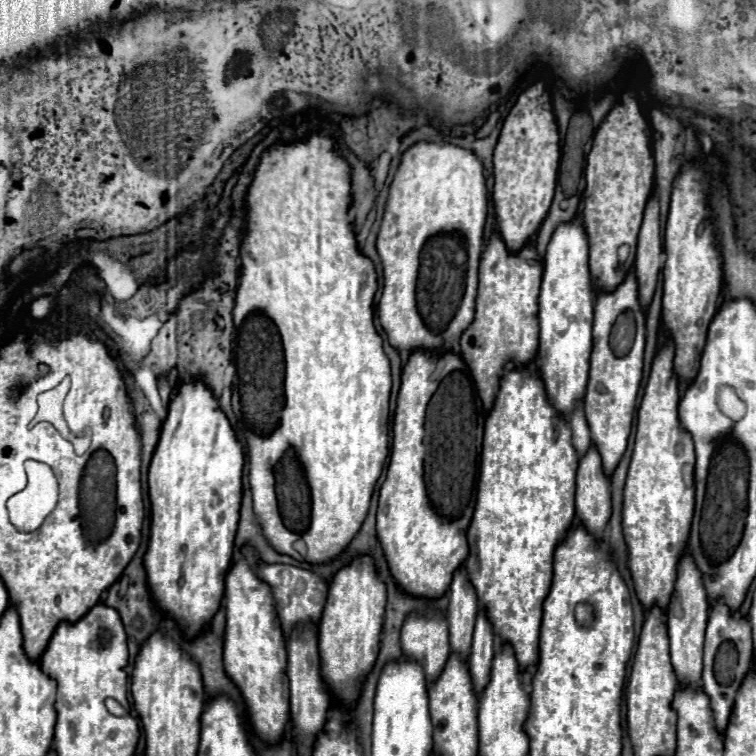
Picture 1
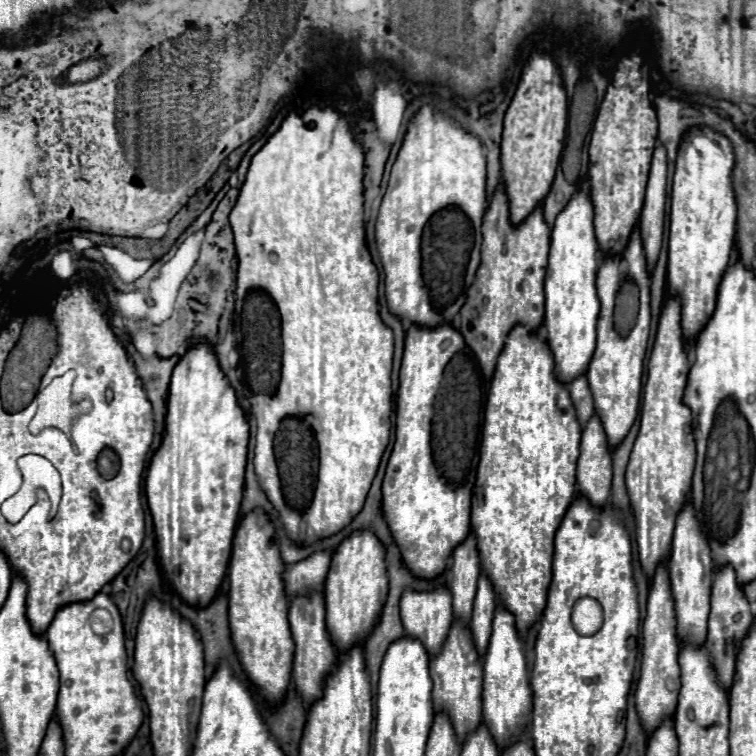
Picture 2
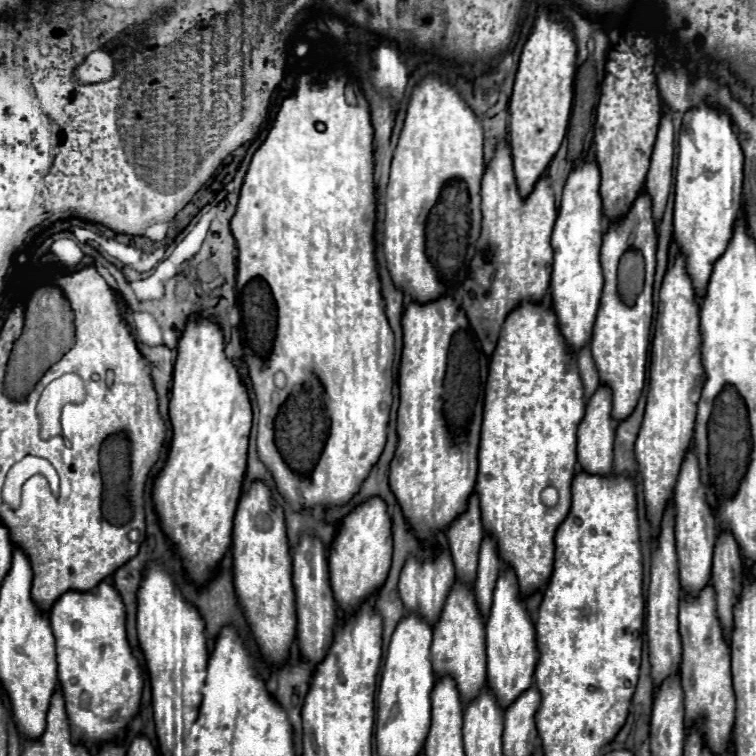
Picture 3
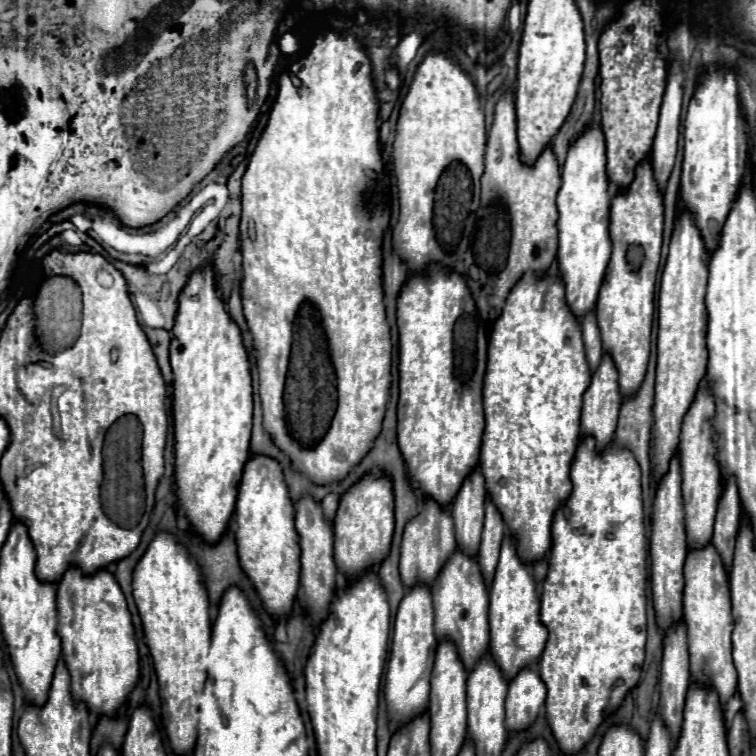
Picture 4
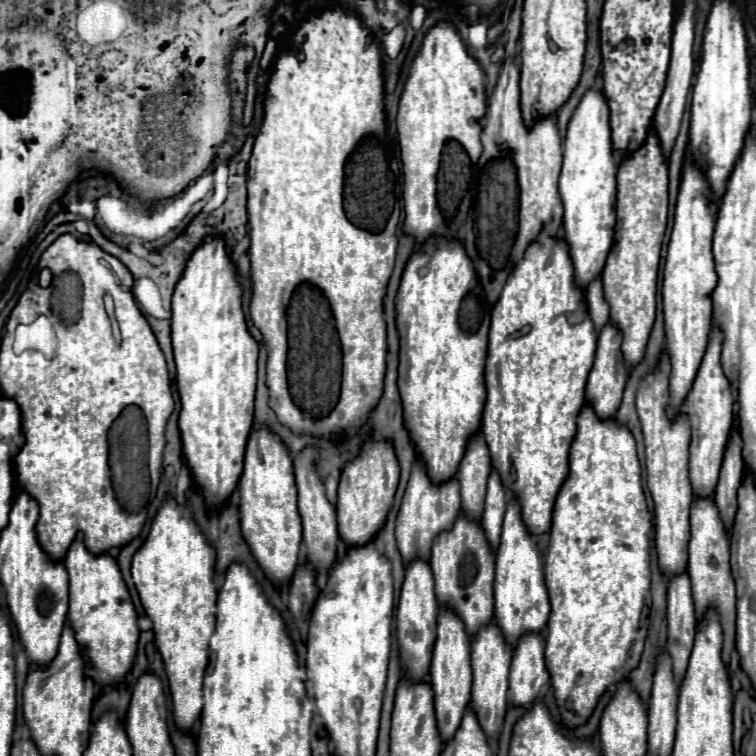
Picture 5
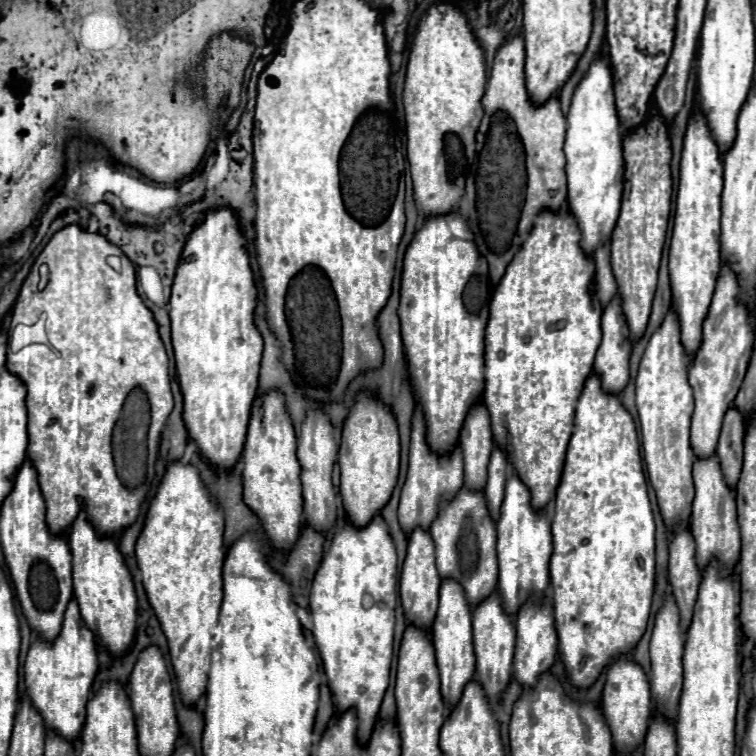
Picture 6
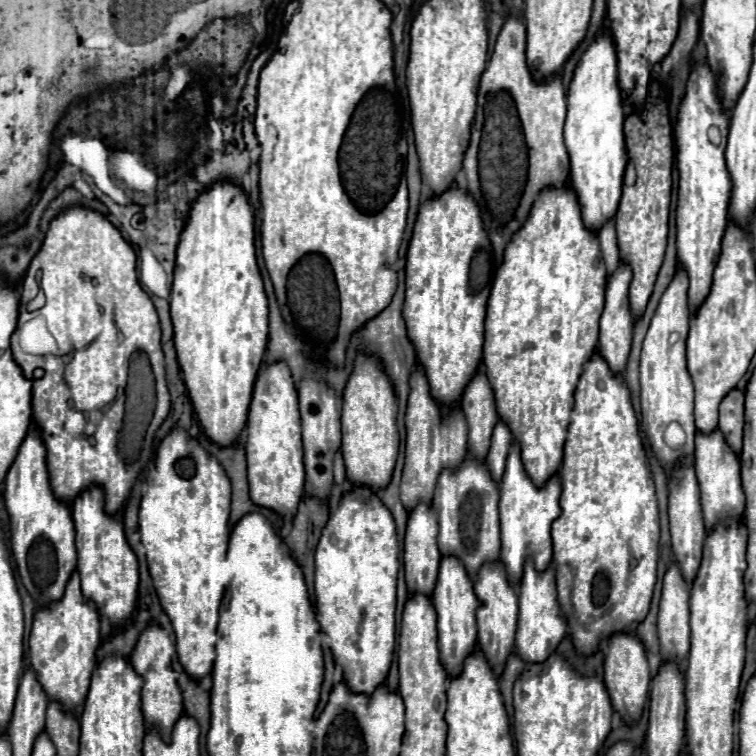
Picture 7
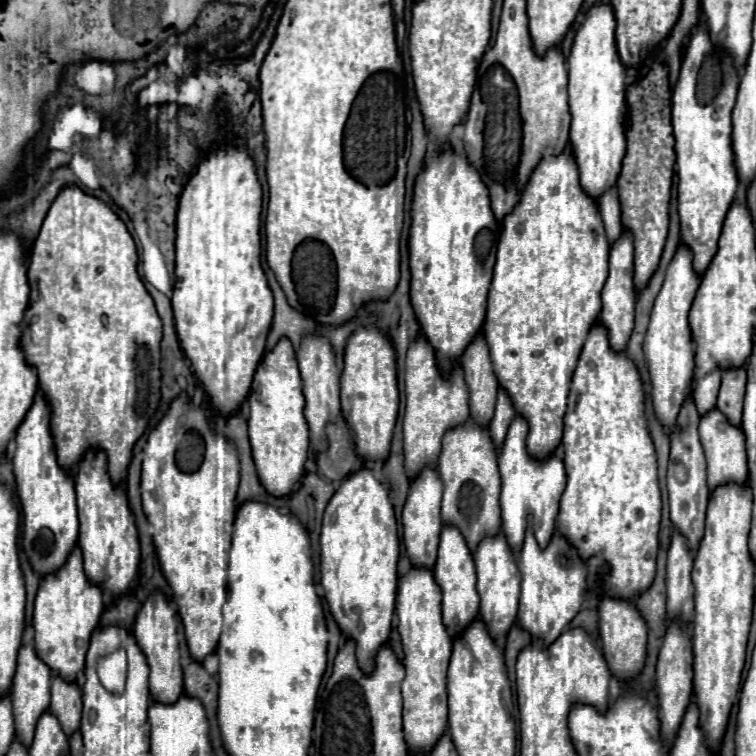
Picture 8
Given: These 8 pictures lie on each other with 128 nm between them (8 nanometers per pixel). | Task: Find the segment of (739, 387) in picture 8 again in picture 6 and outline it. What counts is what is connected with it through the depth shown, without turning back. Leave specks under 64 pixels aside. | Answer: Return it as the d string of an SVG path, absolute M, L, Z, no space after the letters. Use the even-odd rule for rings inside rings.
M728 408L722 424L720 442L716 448L716 456L722 466L724 480L728 488L736 488L736 482L740 478L742 470L742 448L744 448L744 422L742 416L736 412L736 408Z

